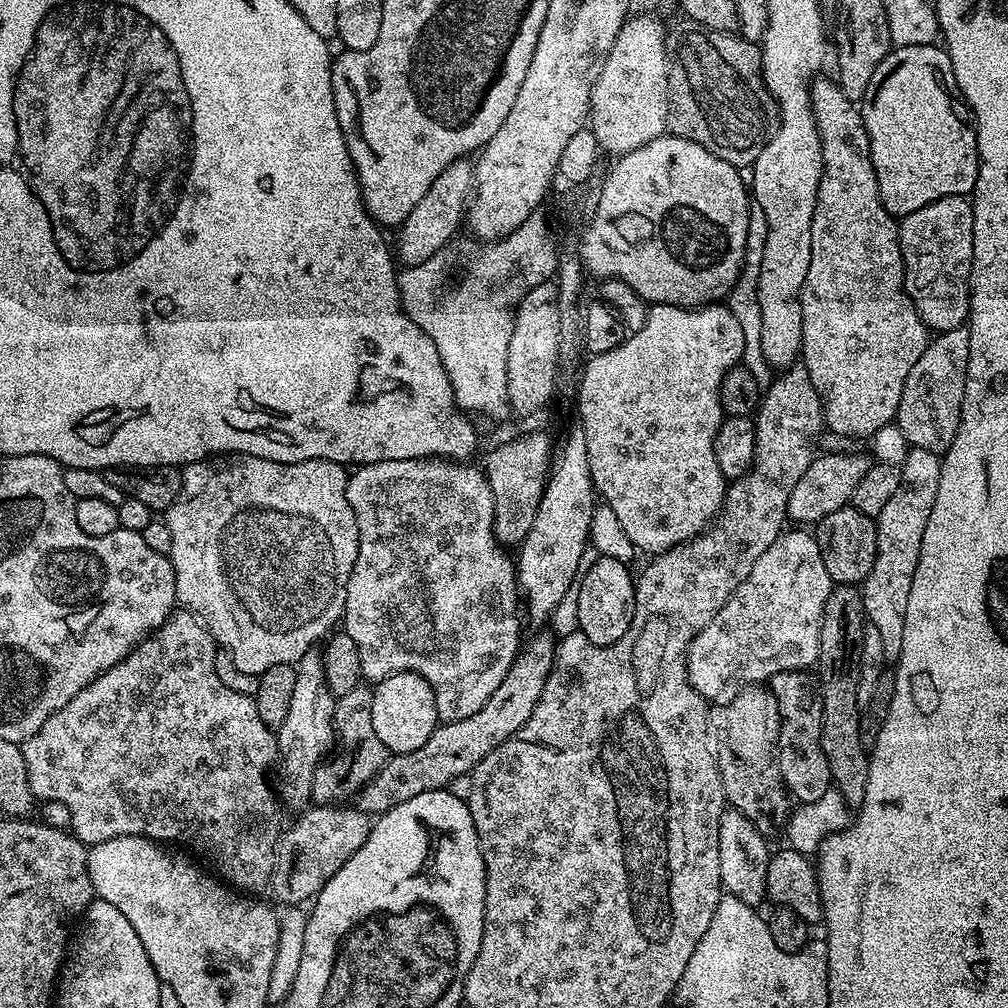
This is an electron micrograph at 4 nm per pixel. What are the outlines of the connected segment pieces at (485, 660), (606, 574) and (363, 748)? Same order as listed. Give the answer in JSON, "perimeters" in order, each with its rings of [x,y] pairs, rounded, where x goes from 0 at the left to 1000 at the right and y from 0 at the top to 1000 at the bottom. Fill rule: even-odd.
{"perimeters":[[[[426,454],[424,456],[392,456],[391,458],[358,460],[348,469],[348,471],[346,471],[345,481],[343,482],[343,494],[347,498],[347,506],[351,506],[351,514],[353,515],[355,526],[357,527],[357,533],[355,534],[355,554],[351,558],[351,565],[347,569],[347,577],[345,578],[345,584],[343,585],[343,601],[341,602],[341,610],[339,612],[340,626],[345,627],[347,633],[351,633],[351,637],[355,641],[355,651],[359,653],[359,669],[361,670],[362,676],[376,677],[382,675],[385,671],[390,671],[396,667],[410,667],[419,673],[423,673],[423,677],[427,677],[427,681],[431,685],[433,703],[437,709],[437,714],[440,716],[466,712],[466,708],[478,704],[478,700],[482,700],[486,688],[490,688],[490,685],[494,685],[494,681],[498,681],[498,673],[502,673],[506,661],[512,655],[513,647],[515,647],[518,642],[518,632],[516,633],[516,615],[512,612],[512,606],[517,606],[518,603],[518,592],[512,577],[512,561],[509,553],[507,551],[505,553],[503,552],[502,549],[504,548],[502,547],[501,542],[492,536],[490,524],[491,500],[487,490],[486,478],[475,463],[472,465],[467,464],[468,462],[469,461],[464,458],[449,458],[439,454]]],[[[595,552],[573,575],[573,623],[590,639],[608,639],[621,629],[631,600],[631,580],[624,563],[610,556]]],[[[358,677],[351,685],[336,690],[329,718],[333,721],[333,732],[338,746],[332,747],[333,754],[326,753],[318,758],[310,774],[309,797],[313,800],[341,796],[344,795],[341,794],[344,790],[345,793],[352,791],[353,787],[363,781],[379,764],[387,749],[385,742],[379,740],[379,732],[375,732],[374,726],[371,725],[369,683],[364,678]]]]}

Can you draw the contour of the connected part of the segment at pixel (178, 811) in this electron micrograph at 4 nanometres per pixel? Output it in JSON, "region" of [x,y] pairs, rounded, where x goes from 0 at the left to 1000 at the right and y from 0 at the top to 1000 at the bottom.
{"region":[[[186,605],[172,606],[166,617],[150,631],[143,632],[127,652],[93,673],[76,690],[69,692],[69,696],[65,696],[62,704],[46,712],[46,716],[42,716],[40,723],[29,734],[24,735],[22,741],[26,752],[26,768],[33,791],[37,795],[49,794],[52,798],[61,798],[71,813],[71,828],[76,829],[83,838],[100,837],[118,829],[146,829],[148,833],[156,835],[184,837],[195,845],[195,850],[203,849],[211,857],[209,860],[216,866],[219,874],[225,875],[239,886],[258,887],[261,881],[263,884],[269,878],[280,828],[280,798],[272,785],[271,775],[270,778],[266,775],[266,765],[269,762],[271,765],[276,754],[276,730],[271,723],[264,720],[264,716],[260,716],[260,712],[256,712],[256,700],[251,691],[236,688],[236,685],[228,685],[228,681],[224,681],[220,673],[216,673],[216,665],[212,665],[215,642],[214,636],[194,608]]]}

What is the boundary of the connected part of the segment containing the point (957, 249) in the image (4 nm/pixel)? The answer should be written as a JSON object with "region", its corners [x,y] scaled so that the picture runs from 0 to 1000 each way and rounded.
{"region":[[[939,194],[907,208],[891,222],[897,257],[897,286],[915,319],[926,329],[953,324],[960,316],[960,285],[964,275],[966,216],[957,195]]]}

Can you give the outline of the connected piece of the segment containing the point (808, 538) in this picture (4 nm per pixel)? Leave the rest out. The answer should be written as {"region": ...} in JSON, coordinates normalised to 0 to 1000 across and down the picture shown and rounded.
{"region":[[[782,526],[772,533],[768,542],[764,542],[764,546],[760,546],[760,550],[748,558],[744,573],[740,573],[720,601],[708,609],[704,621],[697,623],[687,634],[683,643],[683,672],[688,685],[692,685],[703,699],[723,698],[733,687],[743,681],[765,676],[768,669],[796,667],[813,656],[817,598],[819,593],[823,593],[827,580],[823,569],[819,569],[809,531],[802,526],[790,527],[794,528]]]}

